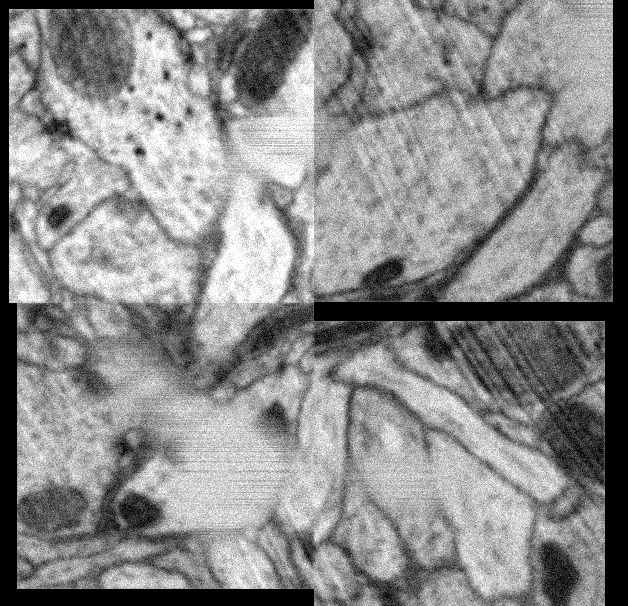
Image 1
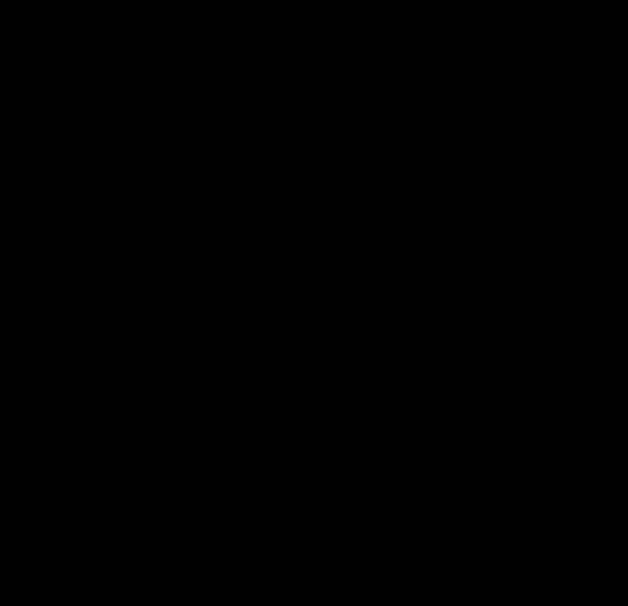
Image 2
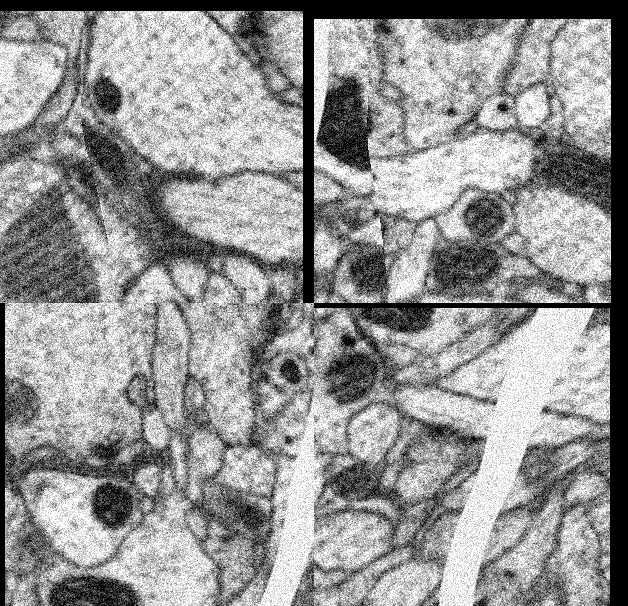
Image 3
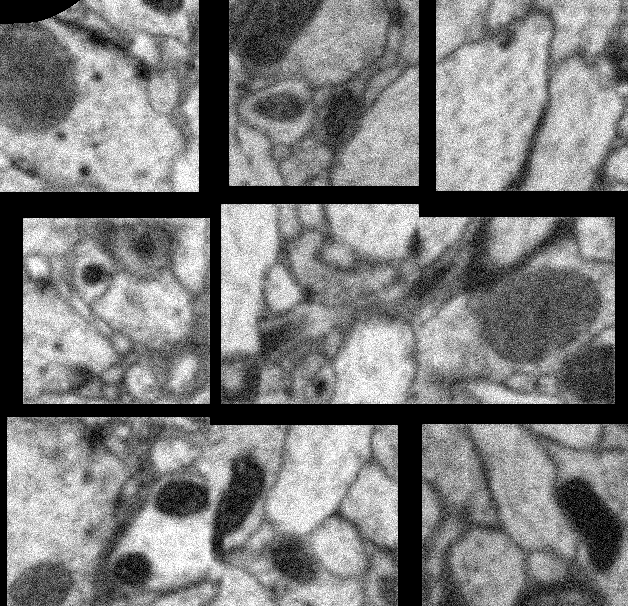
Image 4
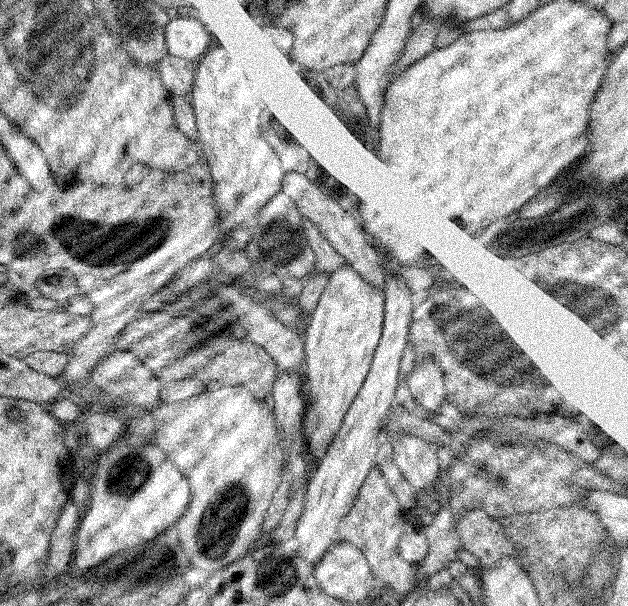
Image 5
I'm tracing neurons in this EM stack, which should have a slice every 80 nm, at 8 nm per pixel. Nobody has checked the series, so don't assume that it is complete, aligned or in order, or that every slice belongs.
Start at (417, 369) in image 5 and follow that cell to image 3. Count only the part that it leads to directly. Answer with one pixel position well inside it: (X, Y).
(586, 487)

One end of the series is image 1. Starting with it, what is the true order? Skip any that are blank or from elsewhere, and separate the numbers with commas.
1, 4, 3, 5

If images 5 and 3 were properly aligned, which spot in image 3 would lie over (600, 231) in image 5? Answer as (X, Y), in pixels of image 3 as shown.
(156, 247)

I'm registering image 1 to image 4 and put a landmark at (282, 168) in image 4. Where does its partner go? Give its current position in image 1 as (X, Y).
(291, 214)

